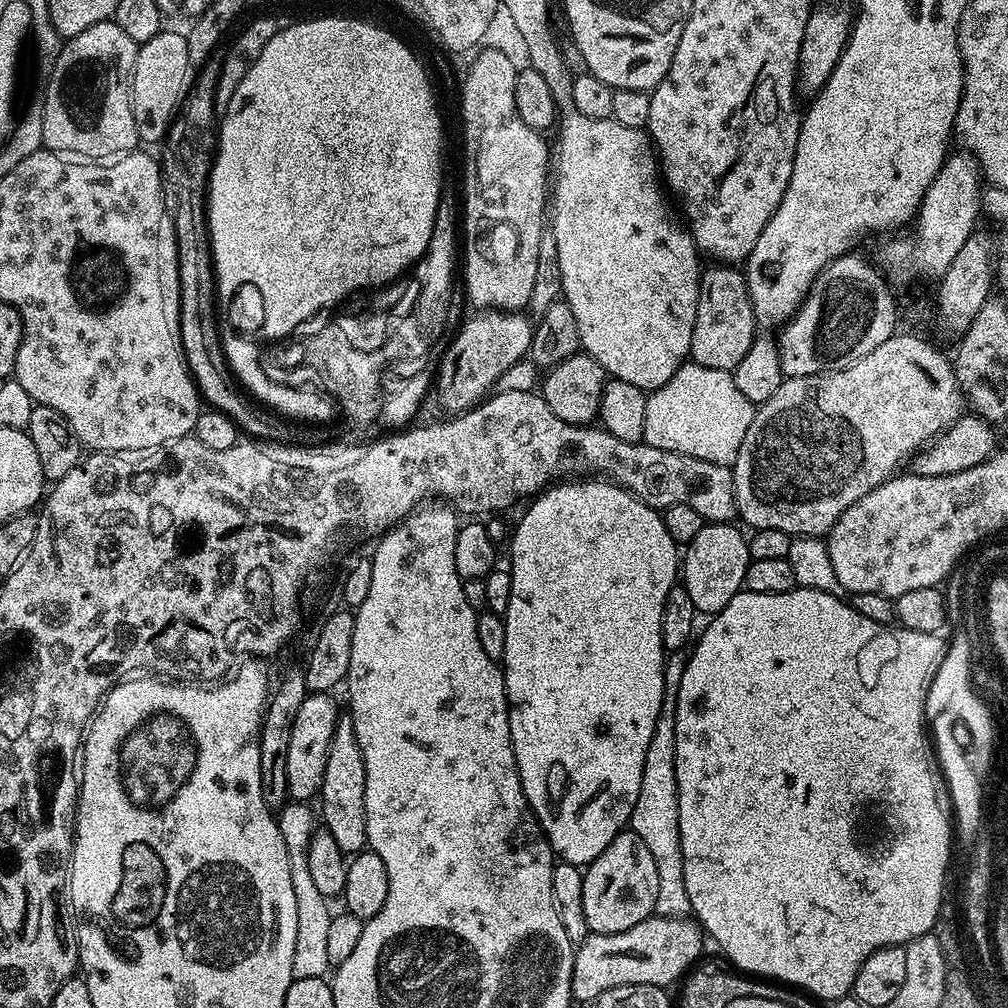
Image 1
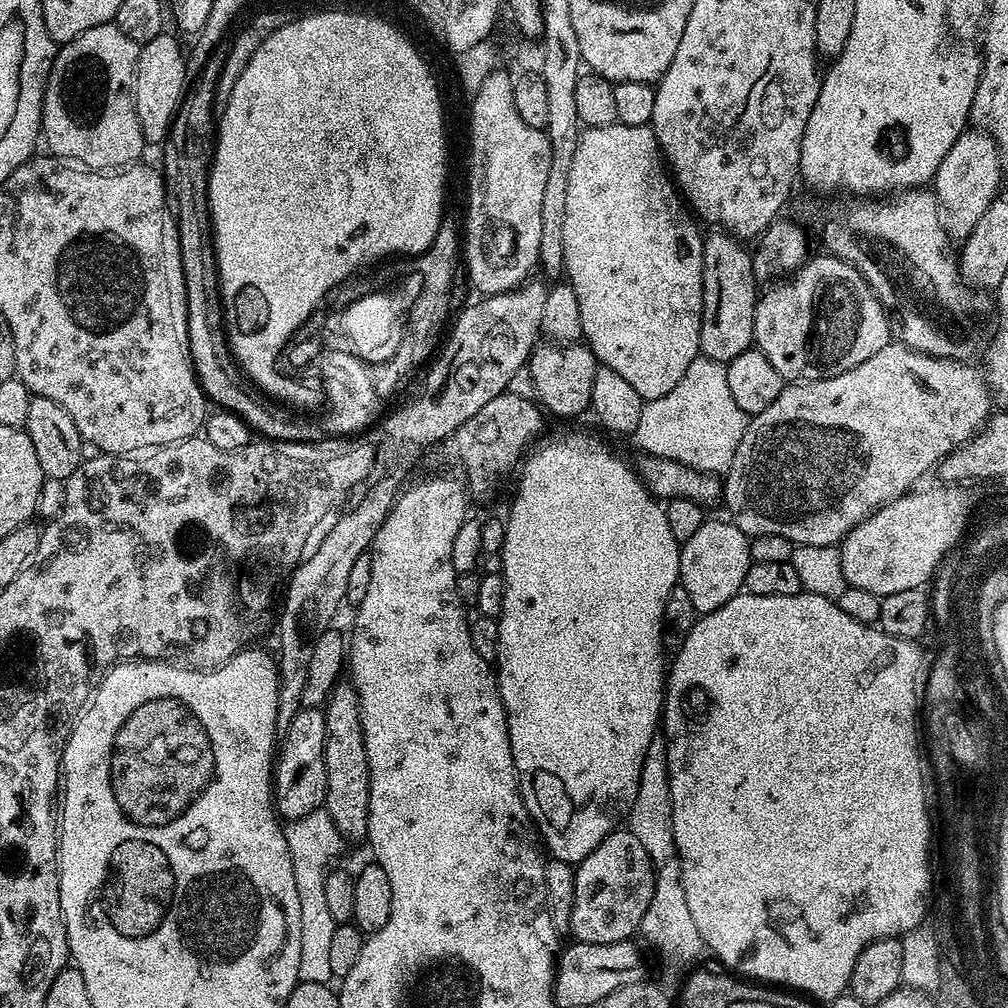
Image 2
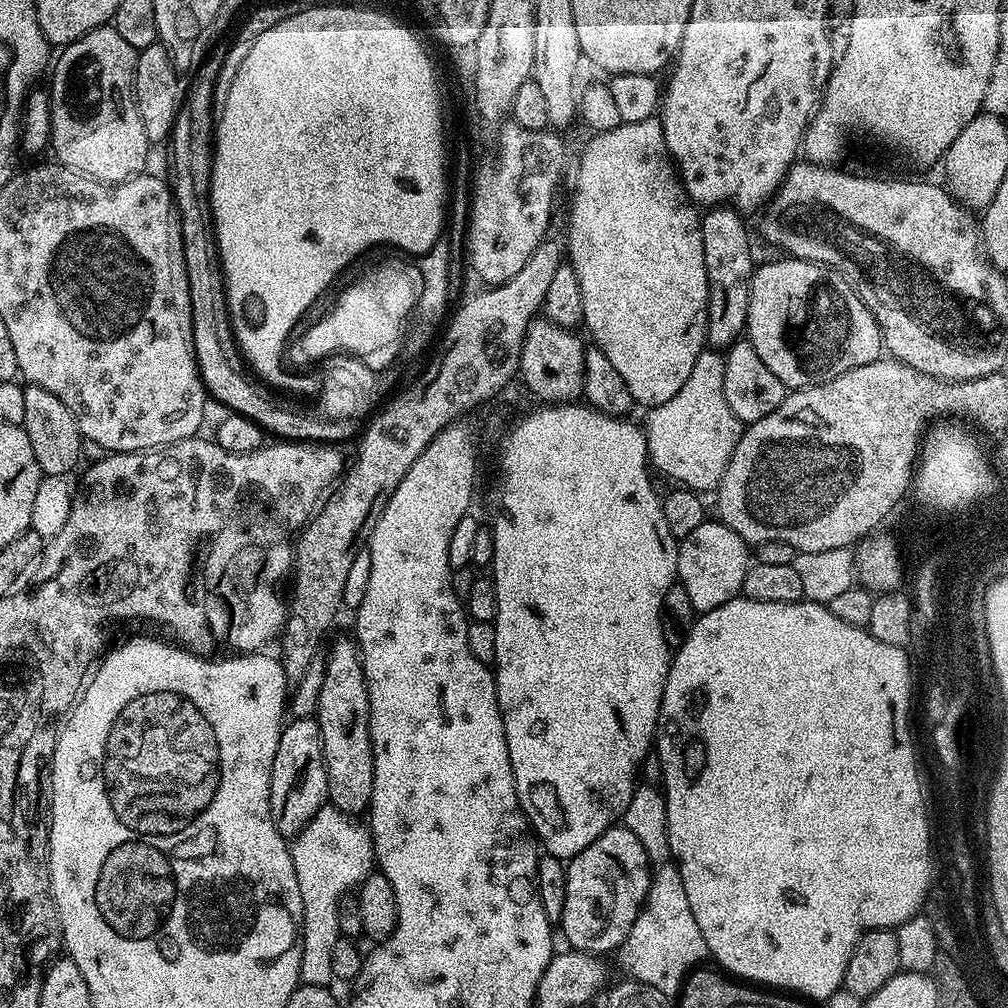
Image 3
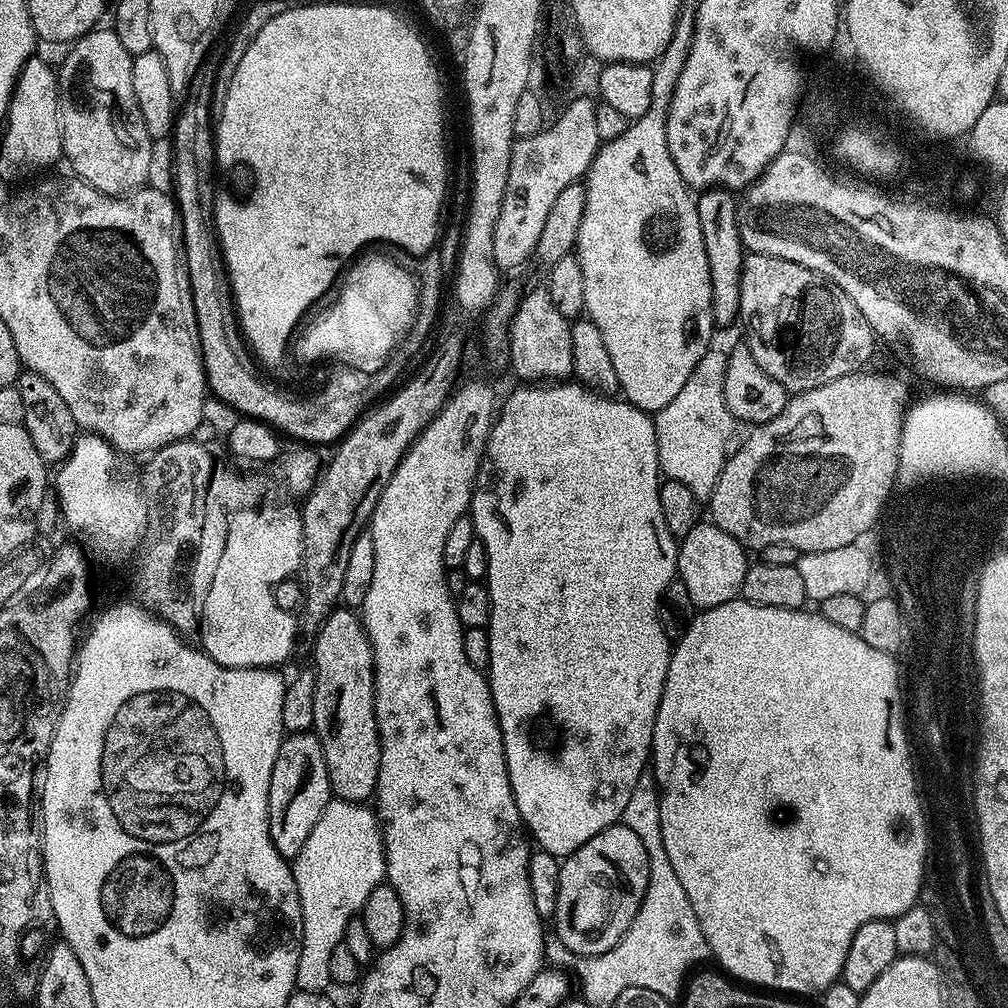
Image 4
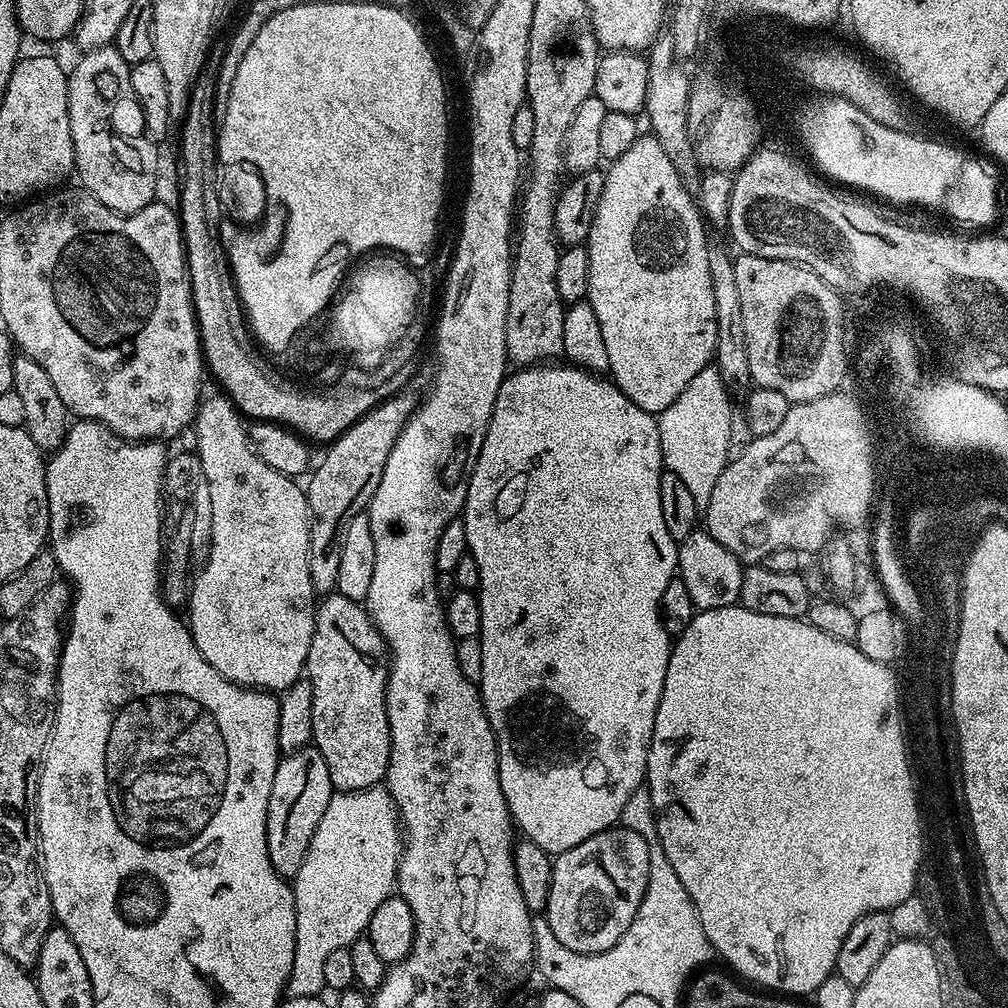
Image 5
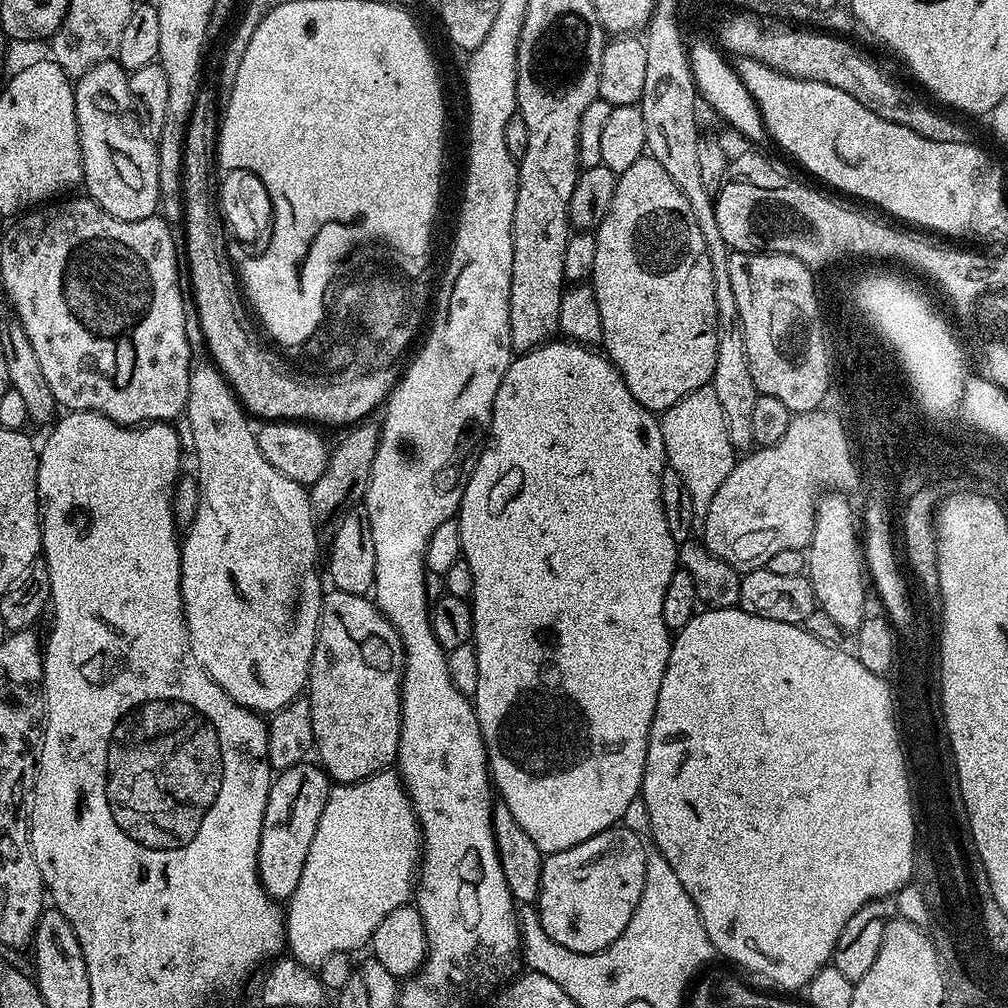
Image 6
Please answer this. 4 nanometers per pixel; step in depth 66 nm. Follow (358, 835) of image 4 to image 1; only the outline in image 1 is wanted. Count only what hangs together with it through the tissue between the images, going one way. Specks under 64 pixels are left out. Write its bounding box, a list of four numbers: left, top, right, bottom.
[278,802,333,978]

